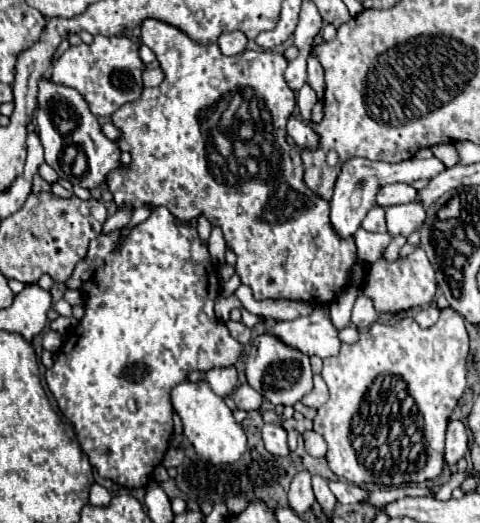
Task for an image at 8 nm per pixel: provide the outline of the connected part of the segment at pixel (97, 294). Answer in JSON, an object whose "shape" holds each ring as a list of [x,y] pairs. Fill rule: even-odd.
{"shape":[[[157,207],[115,251],[117,241],[119,231],[99,235],[89,245],[87,257],[65,283],[69,289],[87,293],[85,317],[65,339],[45,379],[61,413],[73,423],[77,439],[99,475],[129,489],[145,489],[153,469],[161,465],[173,435],[173,409],[167,403],[169,391],[177,383],[187,381],[187,373],[193,367],[197,371],[209,371],[213,367],[233,365],[243,345],[229,335],[225,323],[213,313],[213,301],[219,295],[217,269],[193,225],[183,225],[165,207]],[[129,397],[137,403],[135,413],[127,411]]]}

